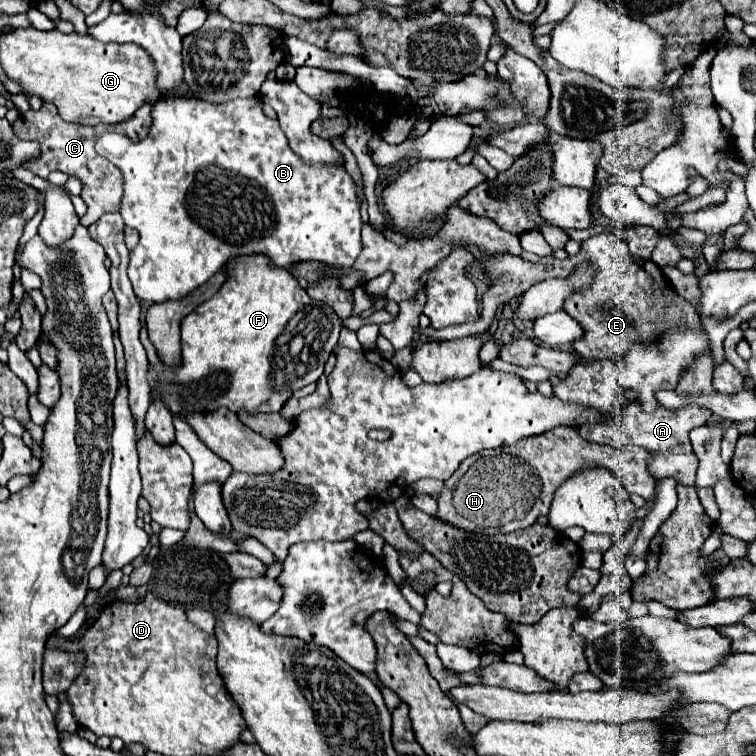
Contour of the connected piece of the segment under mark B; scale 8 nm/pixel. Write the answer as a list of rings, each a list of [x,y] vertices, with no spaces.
[[[109,14],[107,20],[91,26],[89,34],[101,42],[133,42],[143,46],[155,62],[155,82],[161,90],[161,98],[153,104],[153,124],[145,140],[135,144],[121,134],[105,134],[95,144],[95,150],[119,166],[125,178],[121,216],[125,226],[133,226],[141,236],[137,248],[131,250],[127,274],[141,300],[149,304],[179,300],[205,284],[237,254],[263,252],[277,266],[291,266],[303,260],[353,266],[361,254],[363,220],[357,186],[343,164],[305,164],[289,148],[277,120],[269,120],[263,114],[259,98],[209,104],[189,96],[183,80],[181,36],[175,28],[167,28],[157,14]]]

